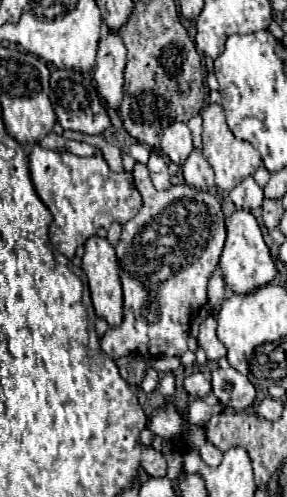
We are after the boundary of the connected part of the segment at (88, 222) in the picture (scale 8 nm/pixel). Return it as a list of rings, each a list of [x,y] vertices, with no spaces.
[[[34,145],[30,151],[30,175],[38,197],[52,213],[50,243],[68,259],[74,257],[78,245],[84,245],[100,227],[108,229],[114,221],[124,225],[142,207],[130,171],[114,173],[102,157],[78,157],[72,153],[56,153]]]

